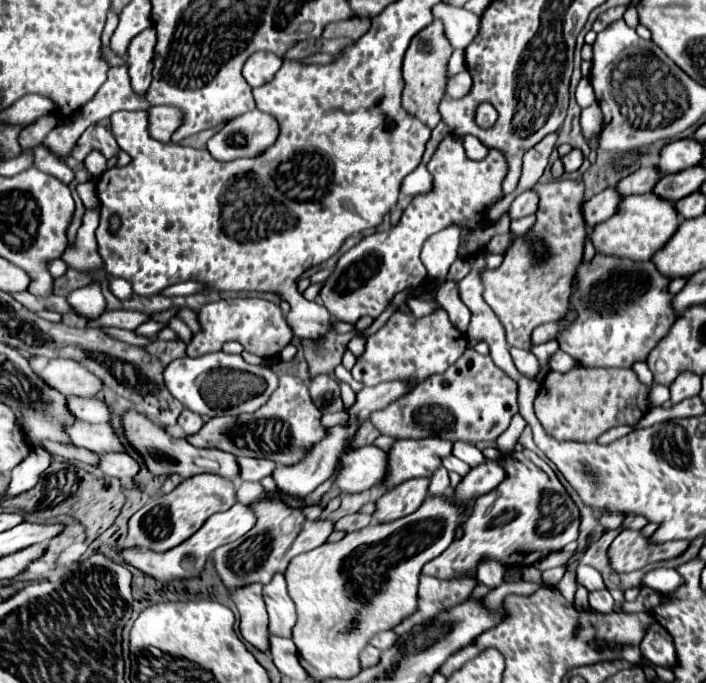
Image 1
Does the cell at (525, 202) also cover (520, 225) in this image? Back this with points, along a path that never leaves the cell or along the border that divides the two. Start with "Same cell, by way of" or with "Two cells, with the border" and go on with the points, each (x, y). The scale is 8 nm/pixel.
Two cells, with the border (511, 220), (516, 220), (520, 217), (527, 217), (528, 215), (535, 214)

